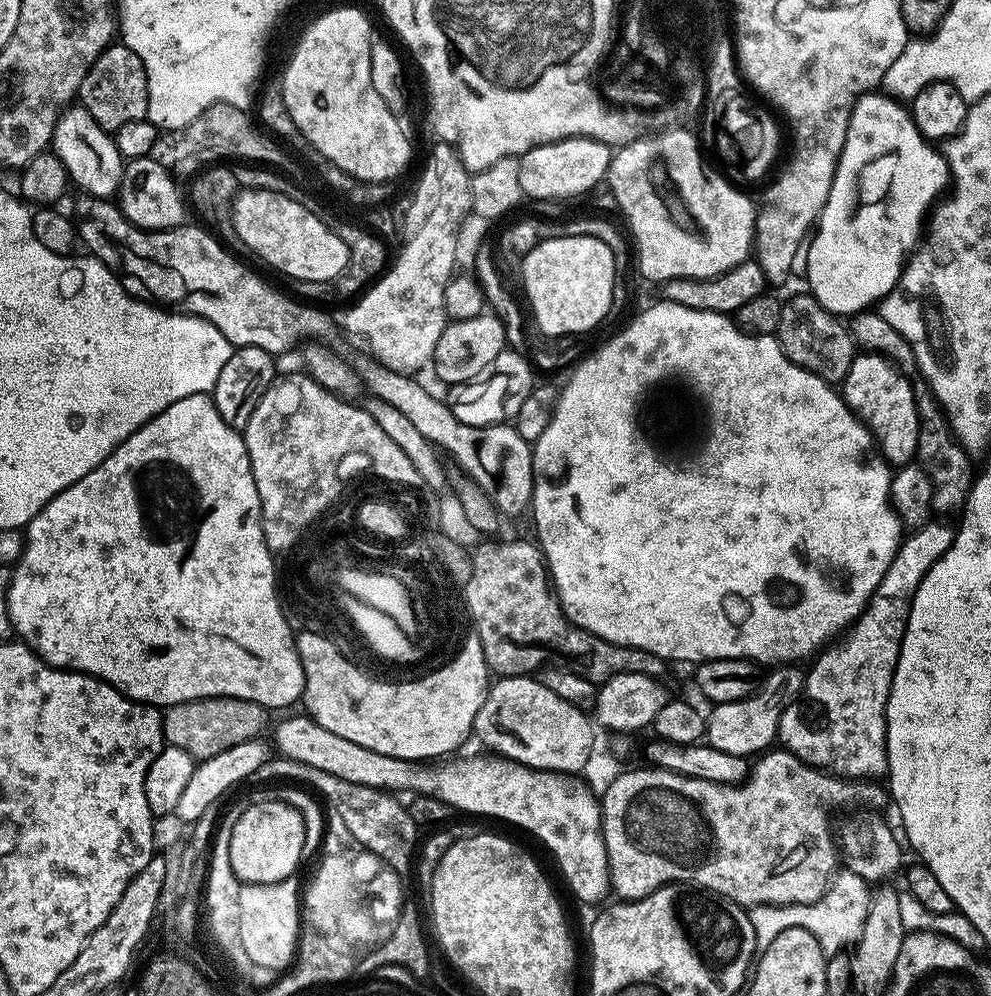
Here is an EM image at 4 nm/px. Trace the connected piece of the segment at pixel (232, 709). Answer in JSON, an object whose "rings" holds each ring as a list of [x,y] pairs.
{"rings":[[[211,696],[165,707],[162,715],[167,747],[186,750],[193,761],[199,762],[214,758],[214,754],[222,754],[222,750],[230,750],[230,746],[238,746],[238,742],[263,737],[270,712],[258,702],[250,702],[246,698]]]}

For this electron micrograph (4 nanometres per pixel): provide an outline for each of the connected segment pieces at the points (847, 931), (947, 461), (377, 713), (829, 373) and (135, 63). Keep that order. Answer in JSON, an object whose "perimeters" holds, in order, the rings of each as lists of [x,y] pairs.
{"perimeters":[[[[840,870],[833,875],[821,900],[813,904],[757,904],[748,912],[748,917],[750,926],[754,926],[756,944],[770,946],[782,930],[801,928],[810,930],[810,934],[818,938],[818,946],[822,946],[825,956],[835,958],[846,944],[850,946],[859,940],[871,897],[869,881],[858,878],[853,872]]],[[[920,390],[916,394],[916,409],[918,410],[918,446],[916,447],[916,460],[919,467],[928,473],[932,479],[932,511],[956,512],[963,509],[964,501],[968,499],[968,492],[972,489],[974,468],[968,465],[969,453],[964,451],[961,444],[956,443],[948,421],[944,419],[943,411],[939,404],[932,399],[927,391]]],[[[295,633],[295,638],[304,675],[303,711],[314,722],[318,722],[318,726],[338,734],[338,738],[346,738],[358,746],[366,746],[366,750],[374,750],[374,754],[390,754],[390,758],[428,762],[433,758],[444,758],[455,753],[452,751],[467,736],[473,735],[472,723],[490,687],[488,663],[476,635],[469,635],[469,640],[461,646],[460,653],[449,664],[434,669],[421,680],[408,680],[405,684],[394,684],[388,680],[383,684],[372,684],[372,681],[364,679],[360,672],[337,656],[331,643],[328,644],[319,636],[302,633]]],[[[810,294],[792,296],[785,299],[781,306],[781,318],[774,333],[780,342],[780,348],[798,366],[812,372],[818,378],[829,382],[843,382],[852,365],[852,357],[858,348],[852,339],[852,333],[844,328],[839,319],[826,311]]],[[[124,43],[109,44],[92,63],[86,78],[82,78],[78,100],[98,126],[111,134],[126,126],[126,122],[145,119],[148,115],[148,83],[142,58],[138,58],[138,54],[134,54],[134,50],[128,49]]]]}

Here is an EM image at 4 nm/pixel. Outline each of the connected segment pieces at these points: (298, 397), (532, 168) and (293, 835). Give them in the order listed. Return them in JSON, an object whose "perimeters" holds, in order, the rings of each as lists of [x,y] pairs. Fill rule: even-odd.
{"perimeters":[[[[307,374],[283,376],[266,390],[254,414],[250,414],[250,422],[242,430],[250,470],[254,474],[254,486],[258,486],[262,530],[269,549],[290,544],[304,523],[332,499],[335,491],[332,468],[336,465],[336,456],[344,452],[344,412],[348,412],[352,405],[347,399],[327,392]]],[[[575,136],[569,140],[559,140],[553,144],[543,144],[532,148],[519,157],[518,179],[522,181],[522,190],[527,199],[532,200],[568,200],[571,196],[588,194],[599,179],[607,177],[608,163],[612,161],[613,149],[597,140],[587,140],[581,136]]],[[[281,800],[252,804],[234,825],[230,837],[230,864],[234,874],[247,885],[287,880],[300,864],[304,851],[304,819],[296,808]]]]}

